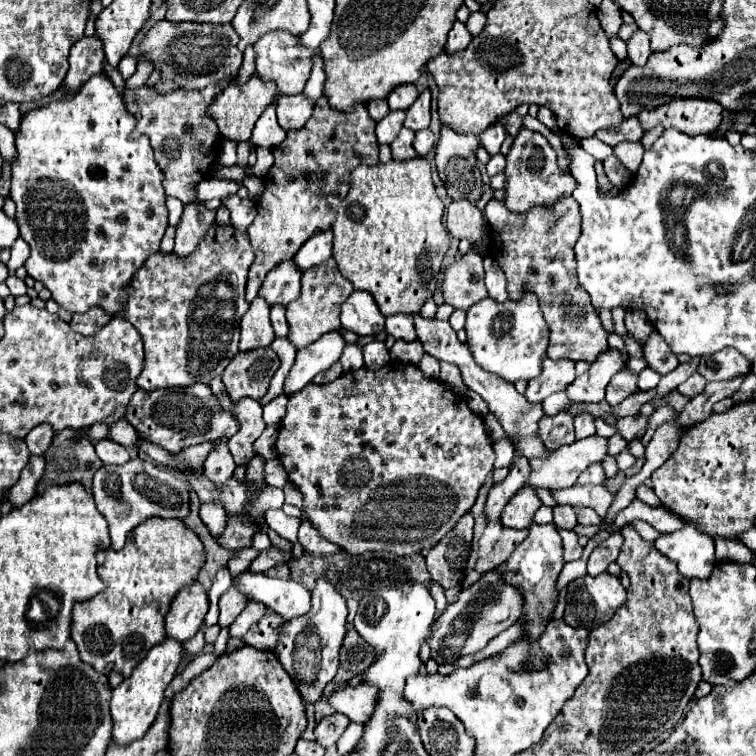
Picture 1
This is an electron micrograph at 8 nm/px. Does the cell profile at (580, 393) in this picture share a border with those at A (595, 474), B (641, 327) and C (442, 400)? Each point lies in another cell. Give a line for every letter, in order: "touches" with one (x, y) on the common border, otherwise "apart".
A: apart
B: apart
C: apart

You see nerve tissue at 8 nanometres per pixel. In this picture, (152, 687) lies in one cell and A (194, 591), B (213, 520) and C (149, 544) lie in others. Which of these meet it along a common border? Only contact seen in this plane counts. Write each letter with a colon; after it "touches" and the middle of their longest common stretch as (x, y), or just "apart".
A: touches (174, 639)
B: apart
C: touches (143, 658)

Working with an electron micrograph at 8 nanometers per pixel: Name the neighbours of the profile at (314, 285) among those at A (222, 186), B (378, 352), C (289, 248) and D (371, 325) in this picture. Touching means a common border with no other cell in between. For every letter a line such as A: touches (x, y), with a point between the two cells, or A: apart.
A: apart
B: apart
C: apart
D: touches (340, 308)

